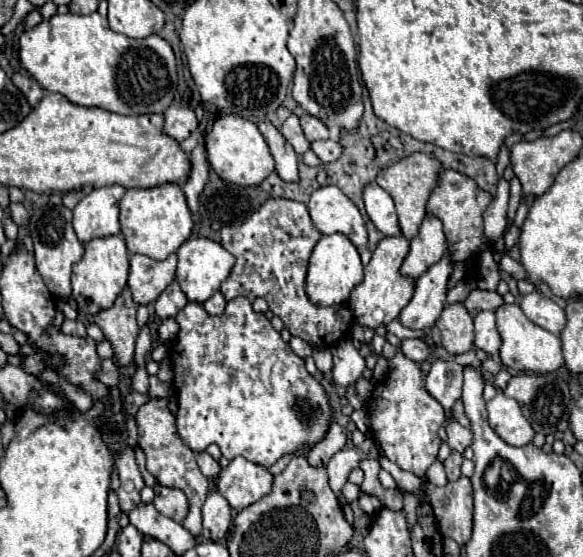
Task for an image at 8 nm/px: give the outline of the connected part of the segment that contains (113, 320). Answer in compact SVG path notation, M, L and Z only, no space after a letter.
M126 288L110 308L100 310L94 316L106 340L110 340L114 354L118 358L118 364L122 366L134 358L134 344L140 332L136 320L137 308L130 296L130 290Z

